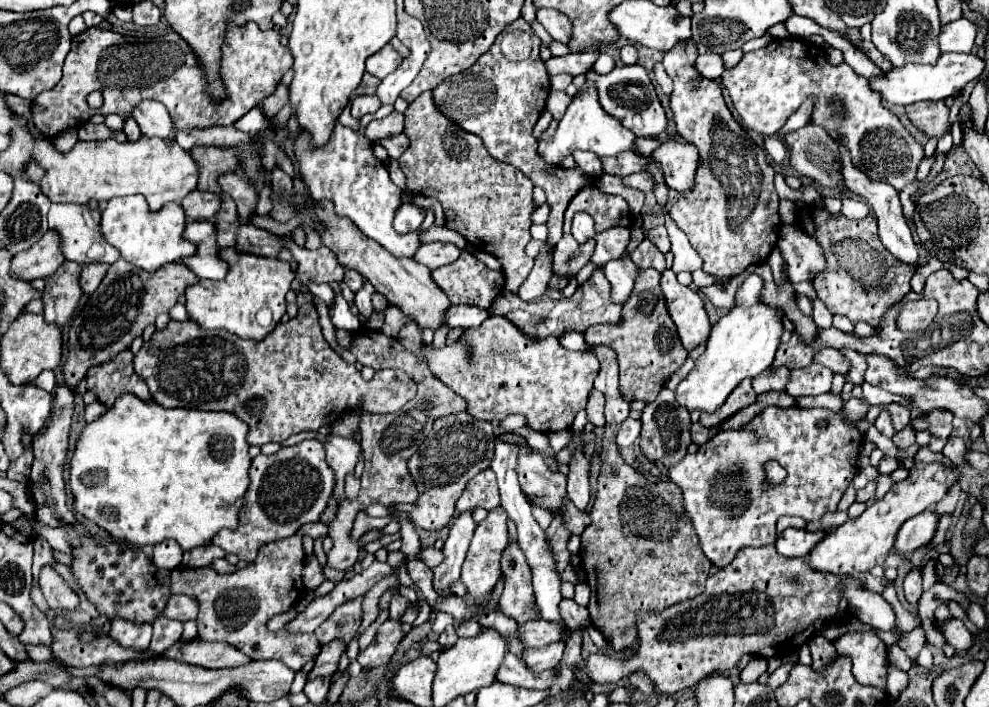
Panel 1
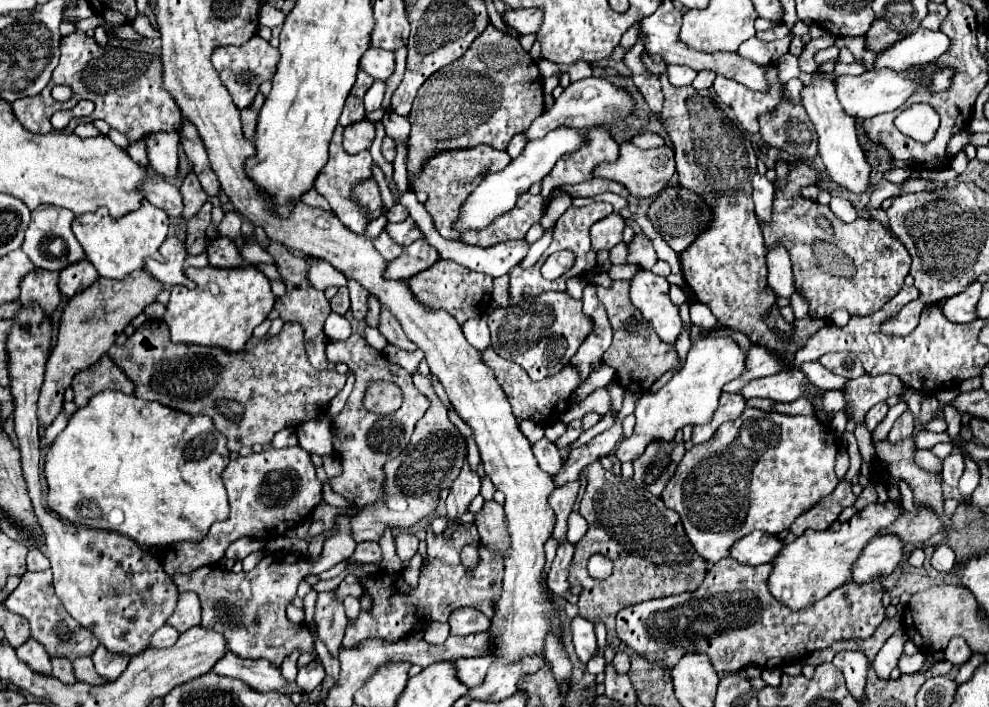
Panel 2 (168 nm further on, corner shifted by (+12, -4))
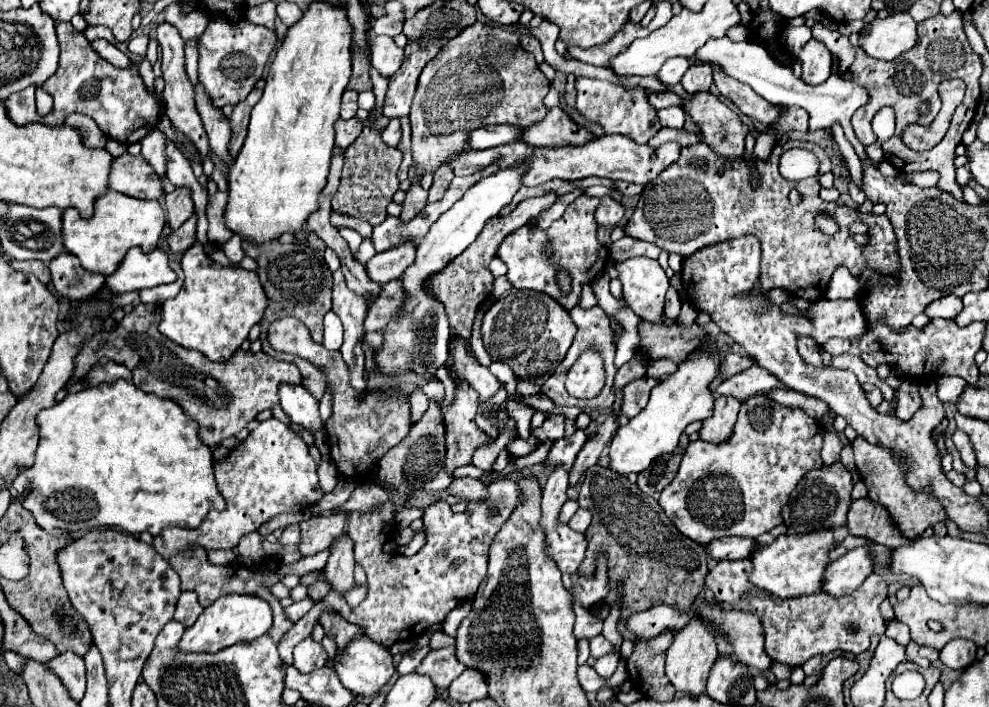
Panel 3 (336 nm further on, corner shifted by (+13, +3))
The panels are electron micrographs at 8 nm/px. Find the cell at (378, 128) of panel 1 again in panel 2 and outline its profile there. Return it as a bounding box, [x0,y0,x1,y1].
[343,120,375,154]

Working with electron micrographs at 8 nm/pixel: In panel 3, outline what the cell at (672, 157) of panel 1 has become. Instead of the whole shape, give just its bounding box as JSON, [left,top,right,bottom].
[448,135,680,185]

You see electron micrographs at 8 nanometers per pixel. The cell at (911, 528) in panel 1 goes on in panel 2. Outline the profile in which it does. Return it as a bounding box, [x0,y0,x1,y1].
[853,534,905,582]

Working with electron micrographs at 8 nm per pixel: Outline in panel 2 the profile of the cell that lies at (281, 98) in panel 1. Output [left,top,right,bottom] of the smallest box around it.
[241,92,265,140]

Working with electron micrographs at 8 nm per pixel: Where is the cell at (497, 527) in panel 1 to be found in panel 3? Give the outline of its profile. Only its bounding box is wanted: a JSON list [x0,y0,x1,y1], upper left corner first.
[472,417,518,471]

